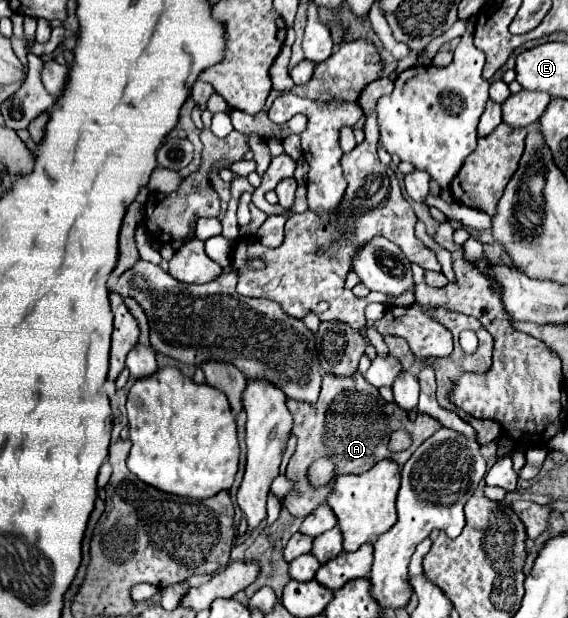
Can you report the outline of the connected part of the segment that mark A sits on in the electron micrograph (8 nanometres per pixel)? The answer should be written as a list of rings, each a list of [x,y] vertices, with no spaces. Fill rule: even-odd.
[[[356,370],[356,376],[324,374],[324,394],[320,394],[316,404],[288,400],[288,410],[294,418],[292,434],[298,438],[298,444],[296,444],[296,452],[292,454],[288,463],[286,475],[292,480],[298,480],[298,494],[296,496],[290,494],[288,500],[284,500],[284,506],[294,518],[306,518],[318,504],[322,504],[328,492],[332,492],[332,484],[336,482],[336,476],[362,474],[370,470],[376,462],[380,462],[380,452],[388,448],[392,432],[404,428],[412,436],[412,446],[396,454],[396,462],[404,466],[406,460],[412,456],[412,452],[424,440],[428,440],[428,436],[432,436],[438,428],[442,428],[442,424],[436,418],[422,414],[422,412],[418,412],[418,416],[411,420],[408,413],[401,410],[396,402],[384,402],[380,398],[378,388],[364,390],[364,386],[356,386],[356,380],[366,380],[360,370]],[[318,458],[330,458],[336,464],[332,480],[320,488],[308,484],[306,478],[306,472],[312,460],[318,460]],[[292,500],[294,500],[294,506],[292,506]]]

